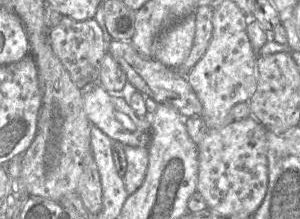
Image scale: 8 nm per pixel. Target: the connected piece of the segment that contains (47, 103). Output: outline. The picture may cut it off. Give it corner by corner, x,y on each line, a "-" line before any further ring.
47,36
47,42
44,43
44,45
41,49
33,49
33,59
37,65
38,72
39,72
39,80
40,80
41,90
42,90
42,109
40,108
40,111
39,111
37,132
36,132
35,138
32,141
29,148
24,152
24,154
22,156
21,178
31,196
43,197
43,198
53,200
55,202
59,202
60,199
64,195
71,193
71,192
76,192
76,190
77,190
79,178
82,174
84,157
85,157
86,153
88,153
91,150
90,133
91,133
92,124
88,120
85,110
84,110
83,91
81,89
79,89
73,83
67,70
64,68
64,66
62,65
62,63
60,62
58,57
54,54
51,44
48,40
48,36

